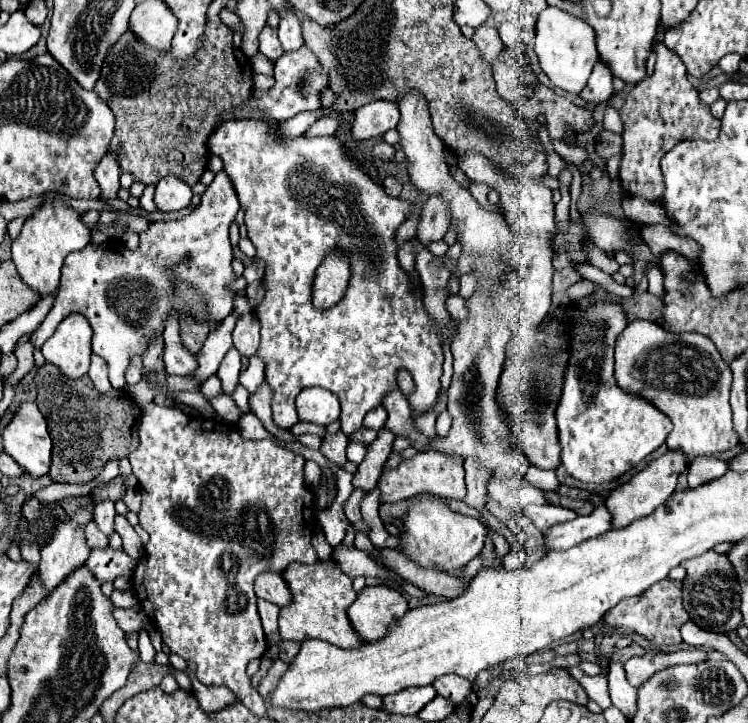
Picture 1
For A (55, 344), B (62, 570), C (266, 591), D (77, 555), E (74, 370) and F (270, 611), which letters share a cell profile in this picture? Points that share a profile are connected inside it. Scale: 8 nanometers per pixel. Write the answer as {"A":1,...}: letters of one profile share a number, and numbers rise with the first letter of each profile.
{"A":1,"B":2,"C":3,"D":2,"E":1,"F":4}

